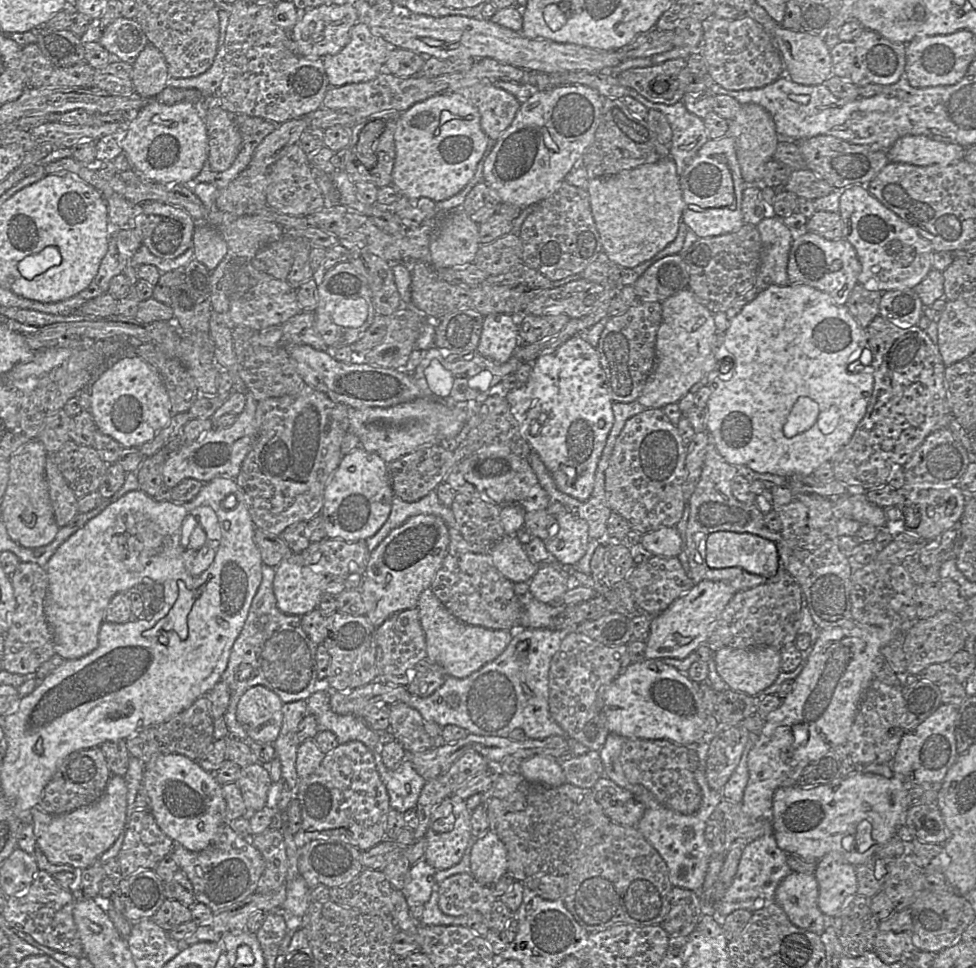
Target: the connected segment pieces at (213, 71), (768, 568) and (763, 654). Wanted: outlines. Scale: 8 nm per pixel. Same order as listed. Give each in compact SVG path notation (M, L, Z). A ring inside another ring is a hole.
M218 9L220 35L217 52L211 67L204 73L190 78L173 78L168 75L167 85L174 88L197 89L204 98L213 98L224 77L225 36L229 13Z
M719 531L707 539L706 562L713 569L739 567L772 577L778 571L779 560L776 543L759 535Z
M724 647L713 654L716 671L729 688L757 696L781 672L781 652L774 647Z

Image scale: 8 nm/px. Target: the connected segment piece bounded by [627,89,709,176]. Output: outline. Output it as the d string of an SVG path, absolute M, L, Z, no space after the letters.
M627 89L627 96L666 116L672 130L672 140L668 144L670 157L675 162L678 176L681 176L698 150L709 139L703 119L690 113L681 101L673 105L653 103L633 89Z

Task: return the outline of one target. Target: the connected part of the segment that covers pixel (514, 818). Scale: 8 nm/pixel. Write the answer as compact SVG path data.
M495 771L494 781L482 794L489 829L503 842L507 851L508 872L515 881L523 882L533 875L567 875L574 870L587 849L600 843L610 819L604 814L591 789L564 783L549 787L526 780L519 772L514 774Z

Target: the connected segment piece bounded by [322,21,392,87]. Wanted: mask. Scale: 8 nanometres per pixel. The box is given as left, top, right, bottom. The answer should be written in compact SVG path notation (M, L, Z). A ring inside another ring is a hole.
M358 21L350 30L348 44L337 54L322 57L329 85L339 87L375 79L384 71L391 48L385 39L374 35L365 23Z

